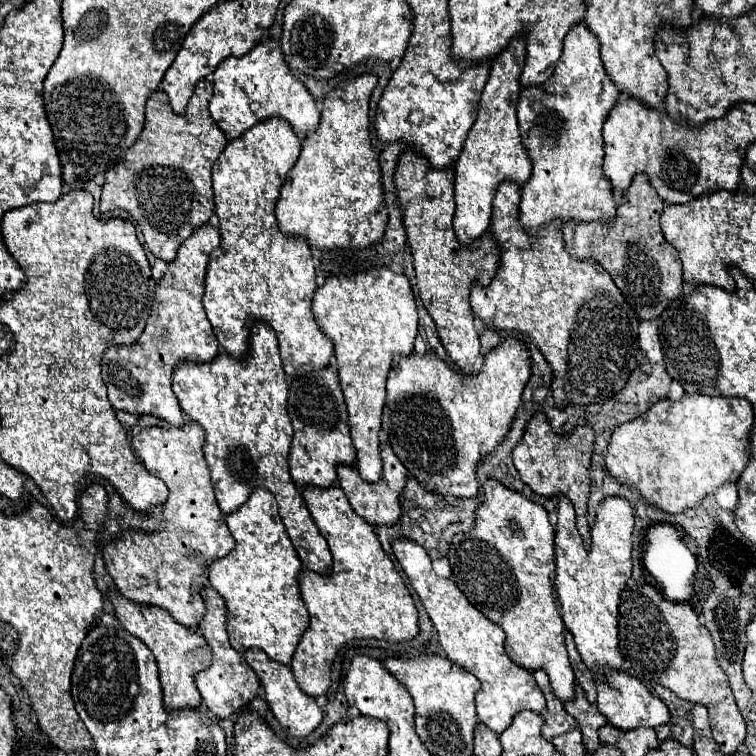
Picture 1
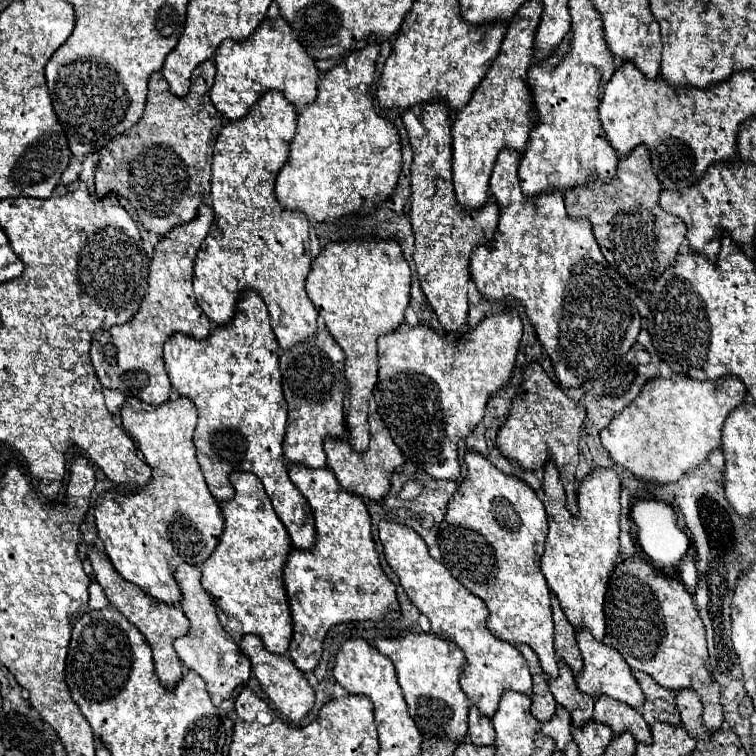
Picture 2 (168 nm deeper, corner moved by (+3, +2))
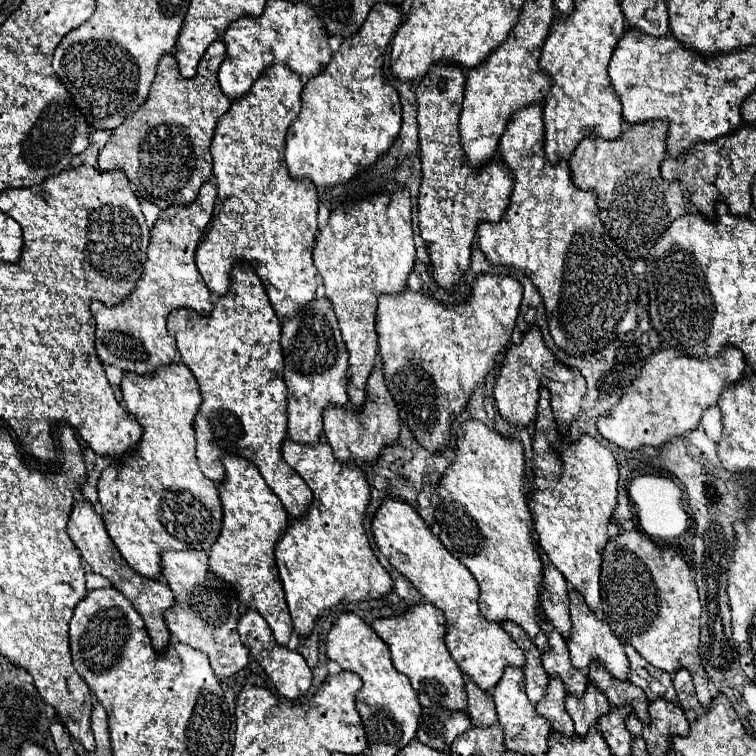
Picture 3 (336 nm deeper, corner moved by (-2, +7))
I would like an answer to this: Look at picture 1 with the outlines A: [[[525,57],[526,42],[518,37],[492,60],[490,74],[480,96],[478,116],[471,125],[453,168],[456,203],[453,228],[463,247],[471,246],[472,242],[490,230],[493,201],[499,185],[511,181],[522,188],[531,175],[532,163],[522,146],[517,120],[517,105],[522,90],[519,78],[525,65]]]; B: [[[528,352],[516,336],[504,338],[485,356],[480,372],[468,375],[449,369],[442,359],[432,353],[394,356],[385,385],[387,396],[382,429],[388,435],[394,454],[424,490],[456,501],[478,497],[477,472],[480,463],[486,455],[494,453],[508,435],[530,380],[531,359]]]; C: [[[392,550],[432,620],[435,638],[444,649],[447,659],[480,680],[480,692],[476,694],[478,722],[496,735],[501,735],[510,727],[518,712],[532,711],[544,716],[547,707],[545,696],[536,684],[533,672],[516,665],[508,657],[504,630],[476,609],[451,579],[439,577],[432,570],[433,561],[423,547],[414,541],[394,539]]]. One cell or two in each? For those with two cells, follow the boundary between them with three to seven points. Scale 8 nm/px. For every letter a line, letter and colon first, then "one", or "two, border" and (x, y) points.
A: one
B: one
C: one

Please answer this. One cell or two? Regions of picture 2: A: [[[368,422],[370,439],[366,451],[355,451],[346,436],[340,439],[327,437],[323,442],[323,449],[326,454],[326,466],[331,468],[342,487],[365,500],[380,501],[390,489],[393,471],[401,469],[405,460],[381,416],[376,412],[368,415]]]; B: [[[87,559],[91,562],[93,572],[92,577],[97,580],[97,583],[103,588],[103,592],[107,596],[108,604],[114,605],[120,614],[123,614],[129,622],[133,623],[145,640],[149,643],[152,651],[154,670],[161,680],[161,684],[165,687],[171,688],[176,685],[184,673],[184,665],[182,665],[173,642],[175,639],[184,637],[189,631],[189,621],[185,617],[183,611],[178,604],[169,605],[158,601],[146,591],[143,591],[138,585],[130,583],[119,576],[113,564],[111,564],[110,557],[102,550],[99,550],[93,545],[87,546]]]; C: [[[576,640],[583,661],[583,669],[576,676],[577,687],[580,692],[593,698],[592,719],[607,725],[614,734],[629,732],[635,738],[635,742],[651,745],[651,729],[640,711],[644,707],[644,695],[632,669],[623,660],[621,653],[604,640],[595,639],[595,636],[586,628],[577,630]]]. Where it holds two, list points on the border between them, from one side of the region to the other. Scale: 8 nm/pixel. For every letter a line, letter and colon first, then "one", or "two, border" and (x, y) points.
A: one
B: one
C: two, border (593, 698), (600, 694), (607, 695), (639, 711)

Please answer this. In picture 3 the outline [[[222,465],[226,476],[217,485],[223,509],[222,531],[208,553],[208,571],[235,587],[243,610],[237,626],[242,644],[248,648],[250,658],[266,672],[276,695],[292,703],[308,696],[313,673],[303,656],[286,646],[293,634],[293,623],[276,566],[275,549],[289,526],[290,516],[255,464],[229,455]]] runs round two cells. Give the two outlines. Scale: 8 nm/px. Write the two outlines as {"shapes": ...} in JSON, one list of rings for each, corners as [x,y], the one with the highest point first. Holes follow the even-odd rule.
{"shapes":[[[[229,455],[222,465],[226,476],[217,485],[223,509],[222,531],[208,553],[208,571],[235,587],[242,610],[258,612],[270,626],[275,642],[286,646],[293,634],[293,623],[276,566],[275,549],[289,526],[290,516],[255,464]]],[[[254,609],[243,610],[237,632],[242,644],[248,648],[250,658],[255,659],[259,667],[266,672],[265,674],[273,685],[272,690],[276,692],[277,696],[290,701],[290,703],[303,698],[303,696],[308,696],[308,690],[312,686],[312,669],[309,668],[306,660],[298,651],[290,650],[287,646],[279,646],[275,642],[270,626],[262,616],[259,616],[258,612]]]]}

